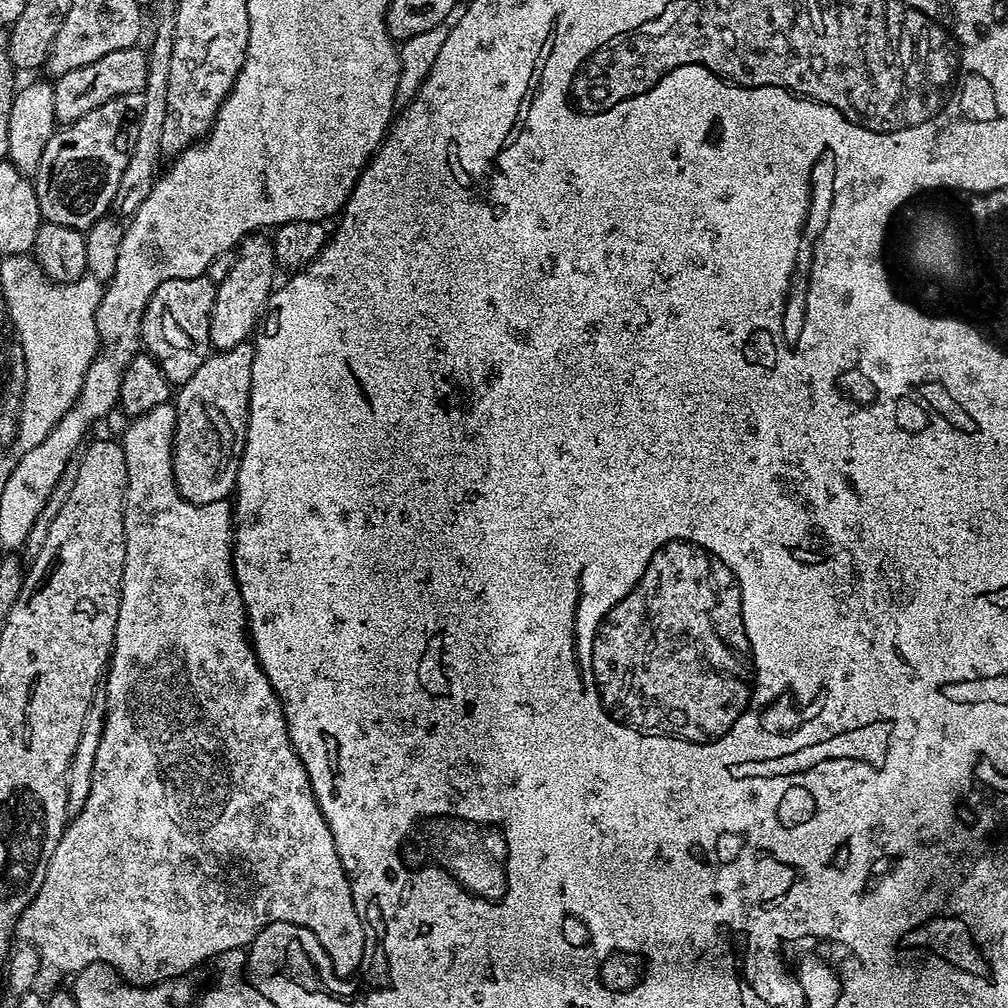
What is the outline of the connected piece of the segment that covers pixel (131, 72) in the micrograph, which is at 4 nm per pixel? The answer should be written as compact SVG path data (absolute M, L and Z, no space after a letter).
M143 47L114 50L98 58L98 62L90 62L90 66L78 66L66 74L55 77L54 114L61 125L73 124L82 114L90 114L90 110L98 110L106 102L119 96L143 92L148 73L148 54Z

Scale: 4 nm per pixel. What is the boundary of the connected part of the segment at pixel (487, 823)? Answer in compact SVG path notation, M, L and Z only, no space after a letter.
M423 812L413 818L404 836L400 836L396 860L400 860L400 869L405 874L434 874L437 881L445 880L455 895L480 900L488 908L504 908L512 892L512 844L508 844L508 832L500 820L476 820L476 816L464 816L460 812Z

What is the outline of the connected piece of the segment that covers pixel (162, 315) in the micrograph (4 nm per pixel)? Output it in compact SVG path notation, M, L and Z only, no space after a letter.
M207 275L198 278L174 278L162 282L150 298L140 323L140 343L143 351L152 356L168 383L185 384L194 378L194 370L210 355L210 314L216 297L216 285Z

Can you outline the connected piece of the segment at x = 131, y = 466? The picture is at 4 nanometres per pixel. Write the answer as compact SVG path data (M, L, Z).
M175 403L159 404L154 406L154 410L146 410L146 414L135 417L132 424L122 435L124 453L126 454L126 494L124 495L124 537L126 538L126 562L124 563L124 573L120 583L120 605L118 606L118 626L116 627L116 637L112 647L112 659L108 661L106 669L106 691L108 694L108 713L105 716L105 726L102 730L101 741L98 745L98 752L95 755L93 778L91 779L90 796L86 800L82 812L77 816L71 817L67 828L64 829L62 838L50 858L50 866L46 866L46 878L38 890L38 894L28 903L24 913L20 915L20 920L16 924L16 936L23 943L30 944L36 948L41 961L50 966L56 966L61 974L75 974L82 971L91 964L108 964L116 969L124 980L129 984L137 986L151 986L160 984L164 980L175 980L189 975L191 968L199 966L203 960L208 962L215 961L217 956L221 956L226 950L235 948L247 949L255 936L266 926L276 922L294 923L296 926L305 927L306 930L313 932L315 938L321 942L330 956L330 962L333 963L334 970L341 977L352 978L360 968L360 963L364 960L364 931L366 925L361 917L360 911L354 906L354 898L350 894L350 882L344 873L342 862L338 858L338 850L334 846L334 834L330 834L330 826L326 826L326 818L314 798L314 790L310 786L310 778L306 774L306 766L298 758L294 746L290 742L290 734L286 726L284 711L280 705L278 694L274 686L270 686L270 678L262 670L258 662L256 652L252 648L252 641L248 631L248 615L242 602L242 594L236 586L236 576L232 573L232 541L234 539L234 508L228 500L219 500L209 504L195 504L182 494L178 494L178 486L174 482L174 470L172 469L172 443L176 433L176 406Z

